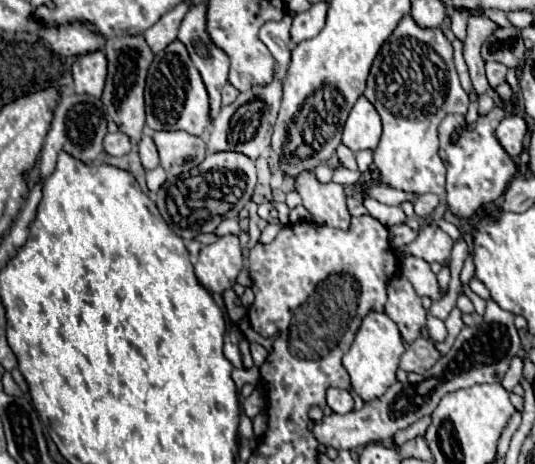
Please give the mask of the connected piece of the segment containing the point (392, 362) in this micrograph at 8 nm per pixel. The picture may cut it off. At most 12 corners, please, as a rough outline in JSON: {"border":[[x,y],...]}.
{"border":[[371,312],[343,356],[367,404],[395,382],[405,352],[399,328]]}

